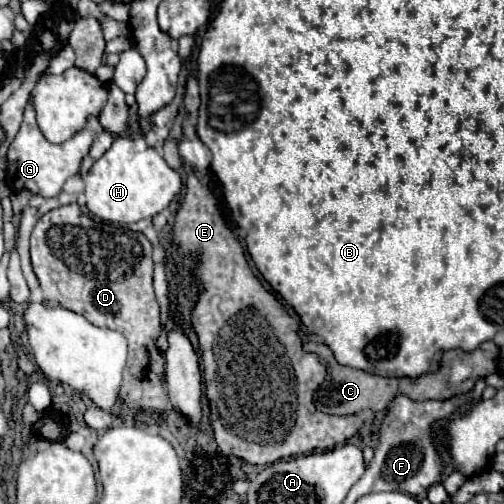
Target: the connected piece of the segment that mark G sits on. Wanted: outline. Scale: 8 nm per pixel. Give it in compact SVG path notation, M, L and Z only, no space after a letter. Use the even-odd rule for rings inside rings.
M32 104L26 106L24 112L24 122L16 134L16 138L12 140L10 148L8 148L8 168L6 168L6 184L12 190L30 190L32 194L40 194L40 196L58 196L62 192L62 184L72 176L78 174L80 170L80 162L82 158L88 154L94 138L102 132L102 126L98 122L98 118L88 118L88 122L84 124L84 130L80 130L80 134L74 134L70 140L66 140L64 144L50 144L42 132L36 126L34 120L34 110Z

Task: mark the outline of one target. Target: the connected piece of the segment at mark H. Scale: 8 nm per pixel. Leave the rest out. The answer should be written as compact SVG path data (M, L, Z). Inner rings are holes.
M120 134L114 144L94 162L84 176L86 182L86 206L92 214L106 222L130 224L142 218L152 218L166 210L182 190L182 176L166 164L156 148L138 150L132 136Z

